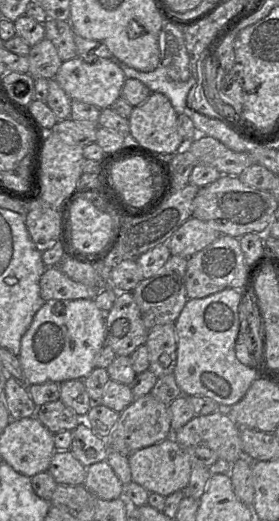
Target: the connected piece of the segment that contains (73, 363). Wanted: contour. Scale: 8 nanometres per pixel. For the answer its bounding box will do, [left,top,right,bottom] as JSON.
[18,299,105,385]

